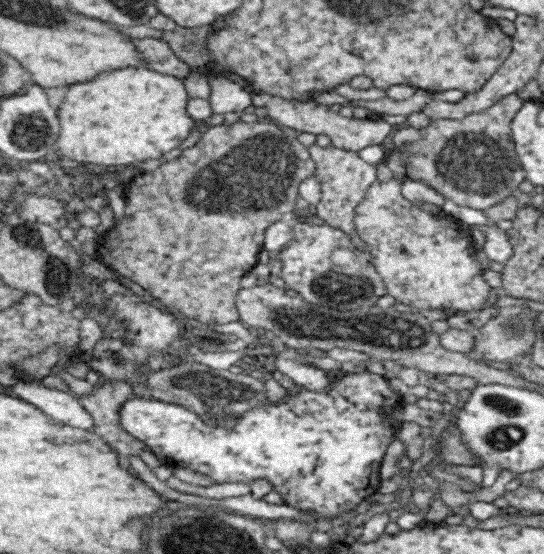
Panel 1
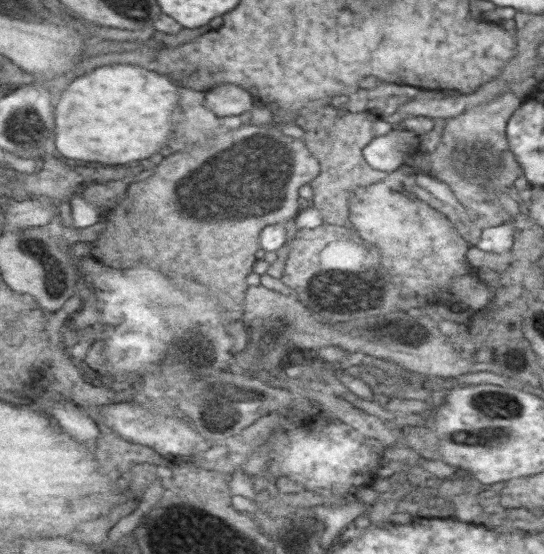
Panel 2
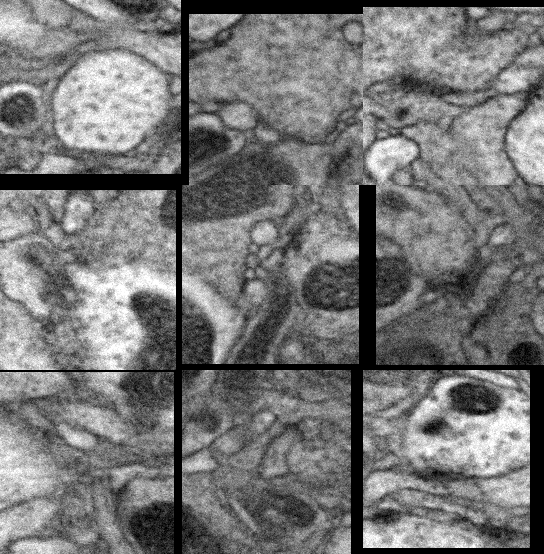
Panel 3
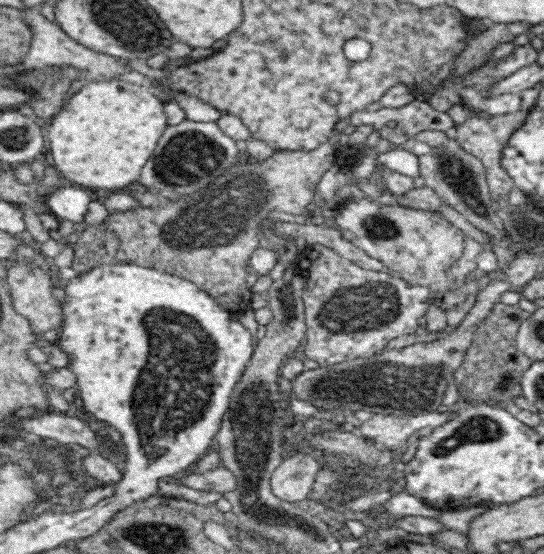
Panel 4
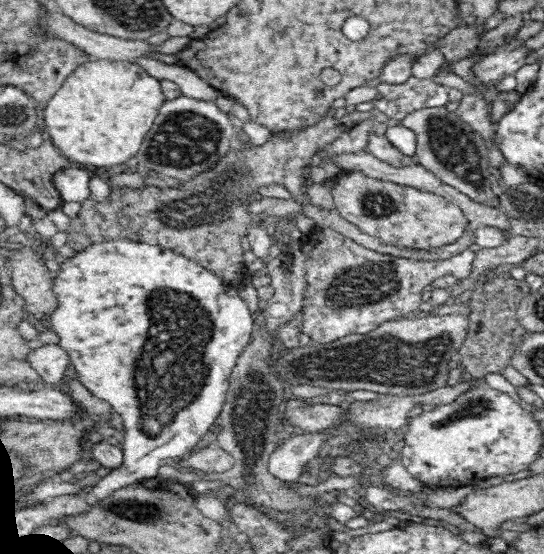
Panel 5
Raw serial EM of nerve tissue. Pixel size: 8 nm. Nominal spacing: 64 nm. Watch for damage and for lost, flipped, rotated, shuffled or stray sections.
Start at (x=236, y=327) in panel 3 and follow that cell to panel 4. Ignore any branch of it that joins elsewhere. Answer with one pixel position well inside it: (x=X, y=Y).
(x=159, y=358)

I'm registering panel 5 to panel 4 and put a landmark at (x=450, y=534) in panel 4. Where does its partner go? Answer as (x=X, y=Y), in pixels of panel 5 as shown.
(x=450, y=512)

